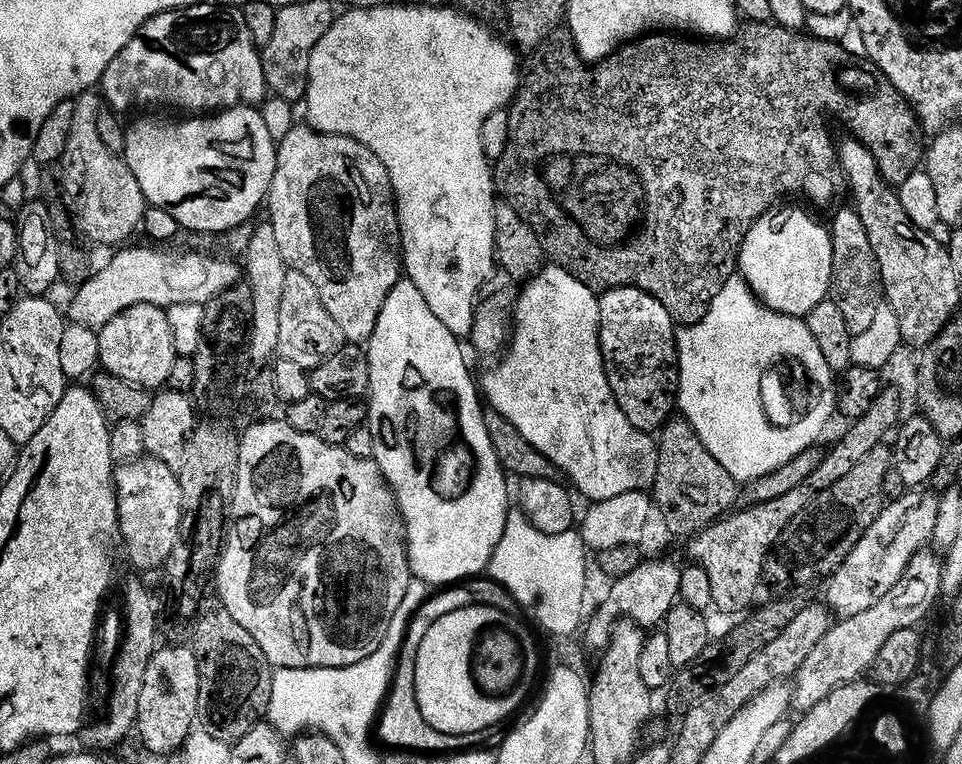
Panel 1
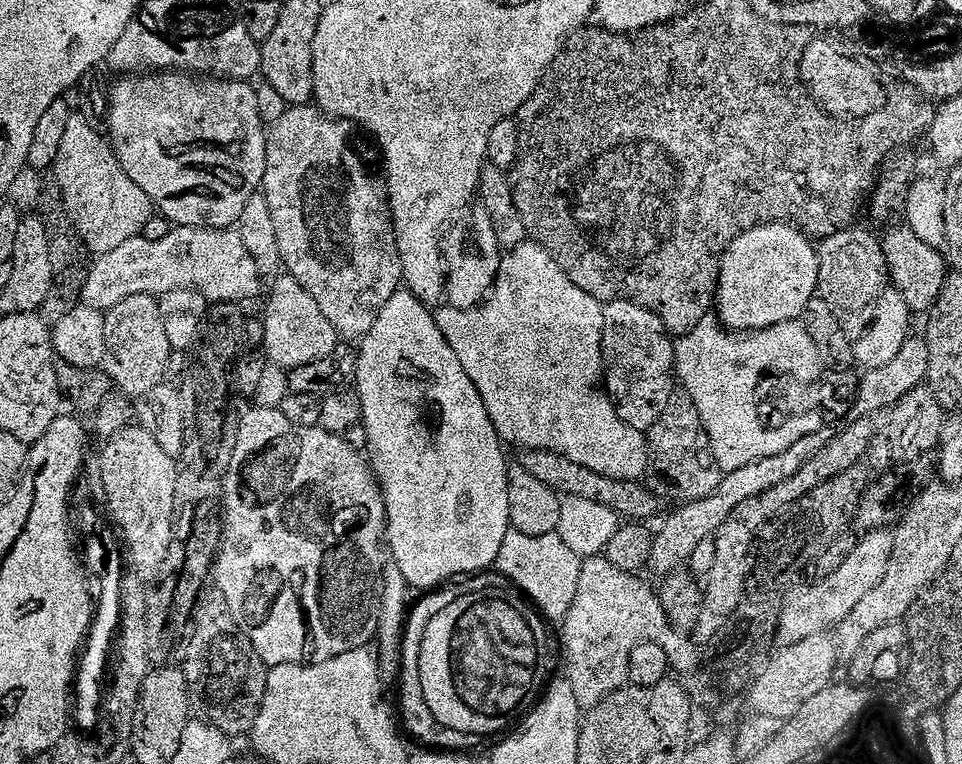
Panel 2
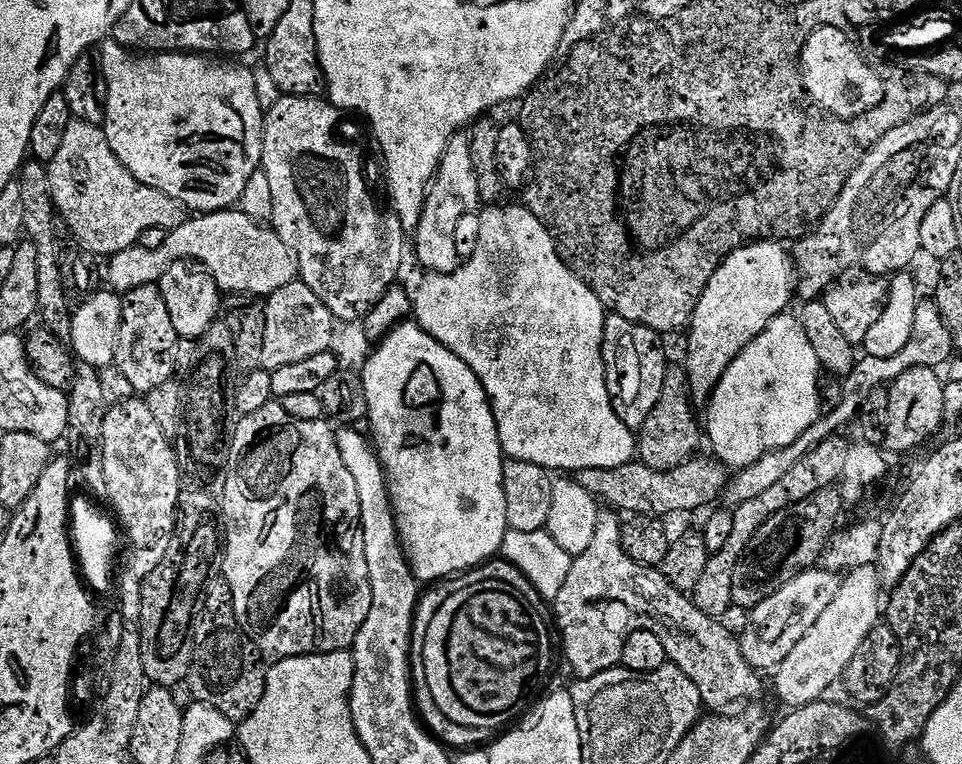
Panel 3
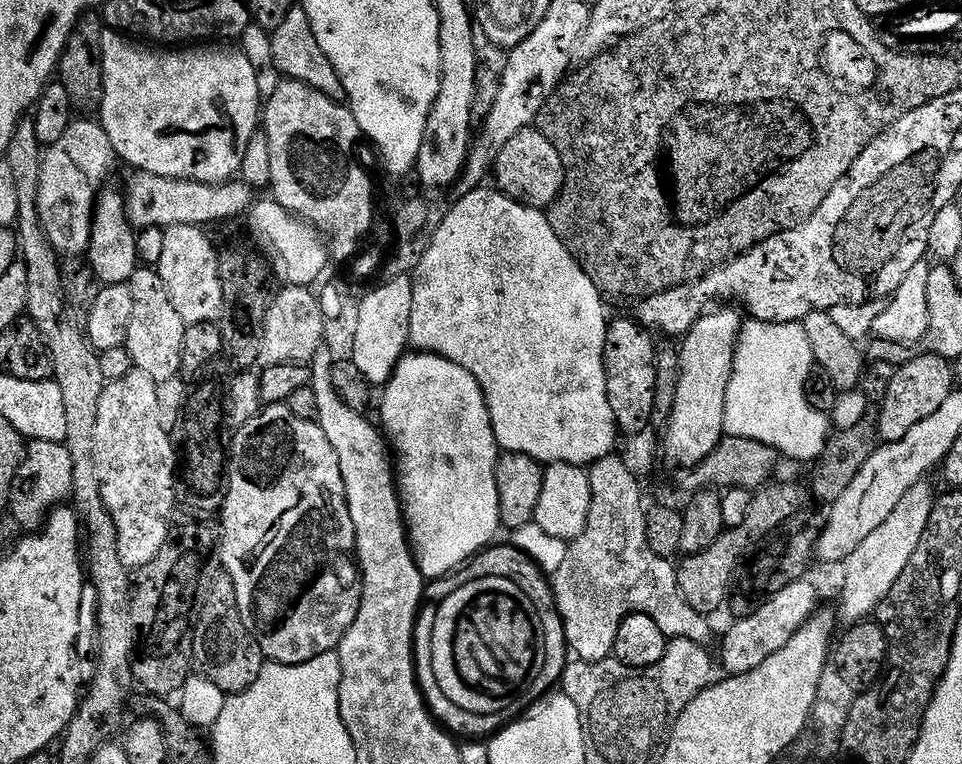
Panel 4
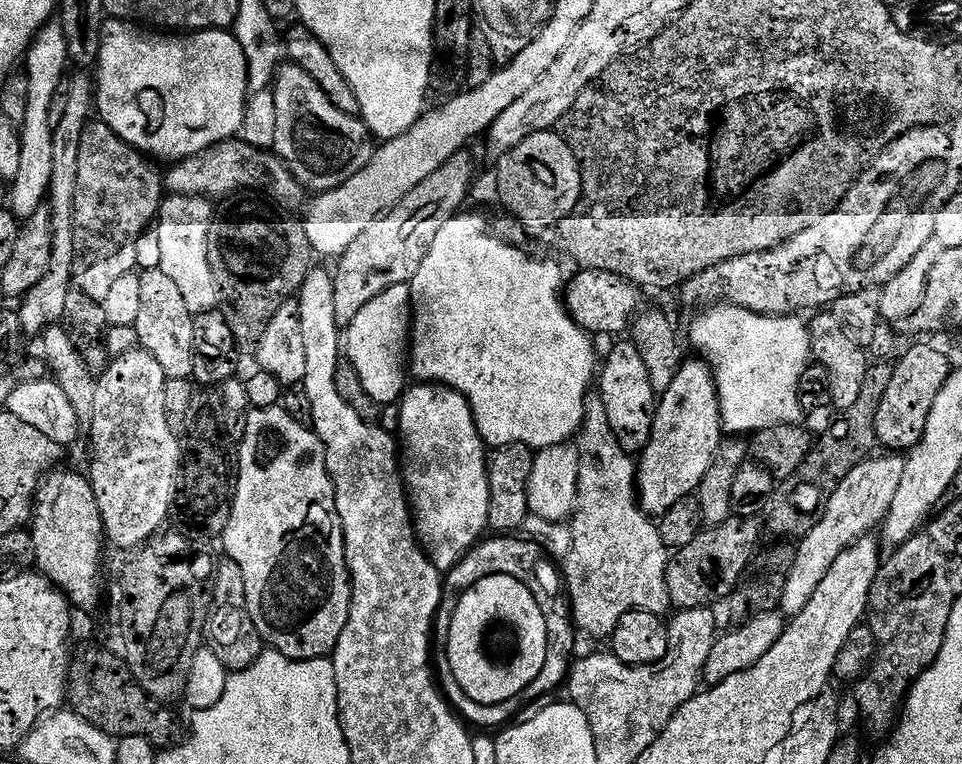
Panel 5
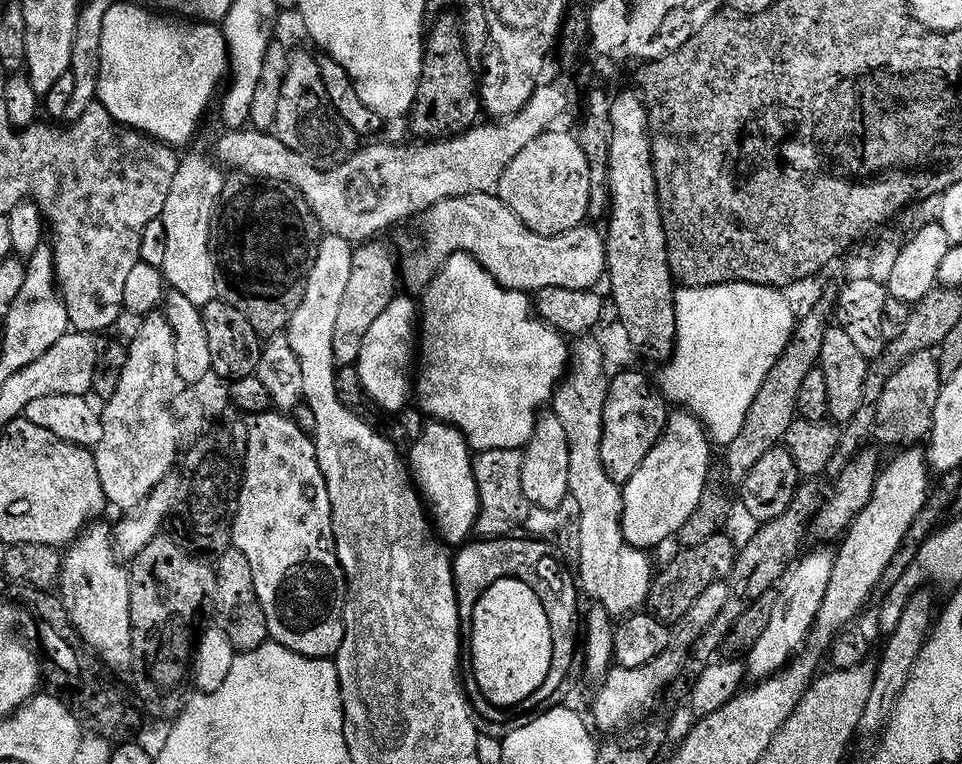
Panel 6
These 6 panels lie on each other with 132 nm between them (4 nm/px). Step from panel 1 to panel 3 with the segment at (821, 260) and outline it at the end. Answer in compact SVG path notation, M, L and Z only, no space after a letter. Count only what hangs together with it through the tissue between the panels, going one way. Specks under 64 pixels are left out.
M757 240L734 250L720 264L720 269L710 278L702 298L697 302L692 315L688 336L688 381L692 387L692 398L697 405L704 406L712 399L712 392L720 384L722 374L736 361L738 354L770 326L775 316L783 316L789 311L788 303L794 300L794 285L798 277L794 271L794 260L783 243L774 240Z

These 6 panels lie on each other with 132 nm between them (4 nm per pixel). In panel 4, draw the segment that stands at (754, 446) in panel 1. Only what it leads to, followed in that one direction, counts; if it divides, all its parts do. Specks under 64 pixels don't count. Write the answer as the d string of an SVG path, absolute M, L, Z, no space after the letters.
M749 319L740 329L740 341L736 343L736 357L732 367L730 386L726 390L726 418L724 430L729 436L750 438L770 446L781 457L815 462L824 455L824 446L830 439L829 417L814 410L806 402L806 378L814 367L810 338L806 338L803 323L767 324Z

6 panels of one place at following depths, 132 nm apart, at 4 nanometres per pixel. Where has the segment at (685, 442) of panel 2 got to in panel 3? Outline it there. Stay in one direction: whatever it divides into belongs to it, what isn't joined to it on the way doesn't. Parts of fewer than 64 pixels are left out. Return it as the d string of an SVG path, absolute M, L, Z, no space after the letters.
M670 366L662 382L662 394L658 394L658 406L650 410L650 418L638 430L639 459L654 470L674 470L693 459L702 440L702 420L696 417L697 405L692 398L692 387L688 381L687 367Z

